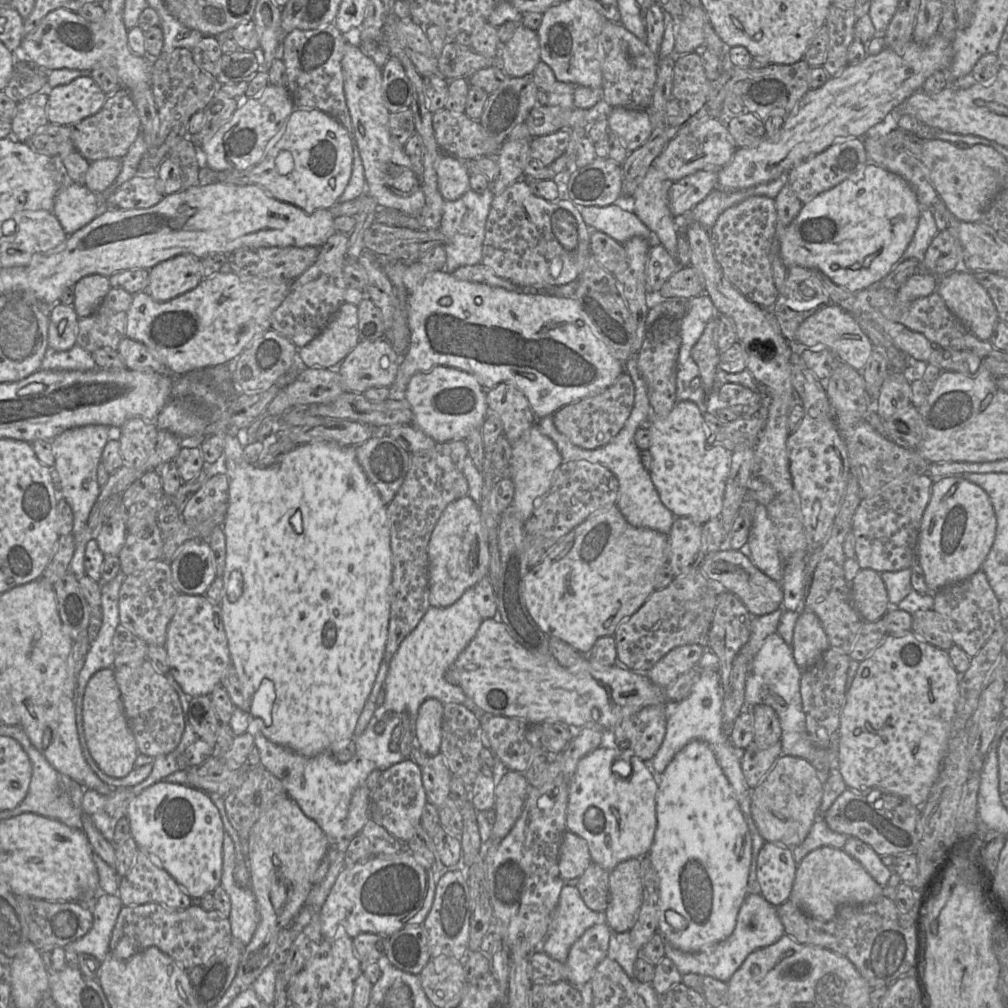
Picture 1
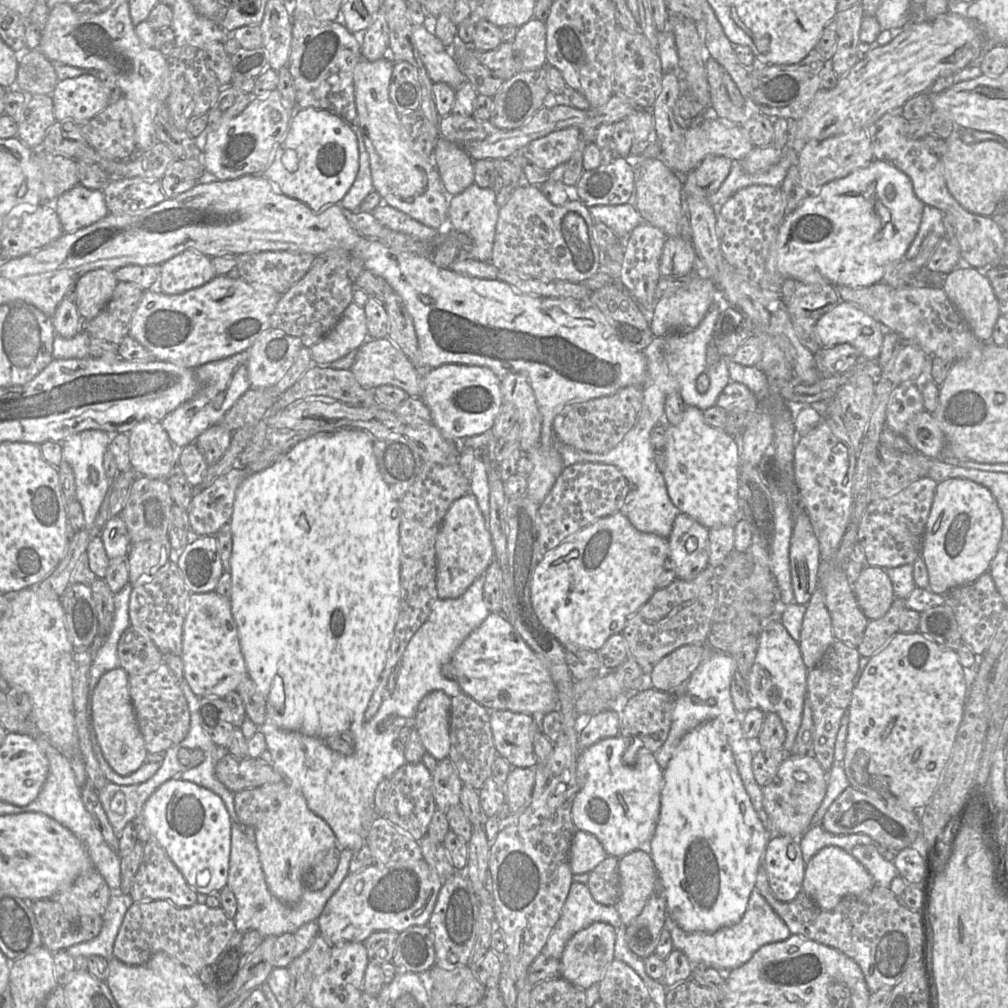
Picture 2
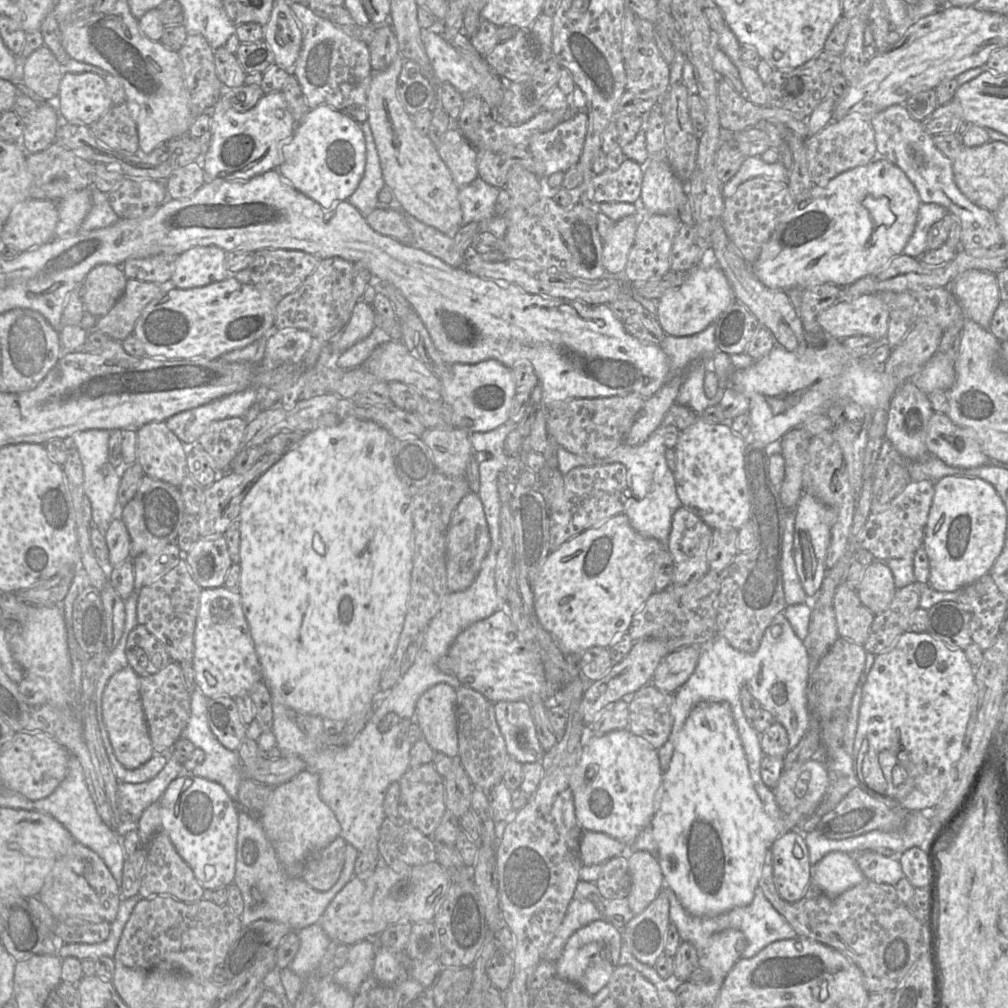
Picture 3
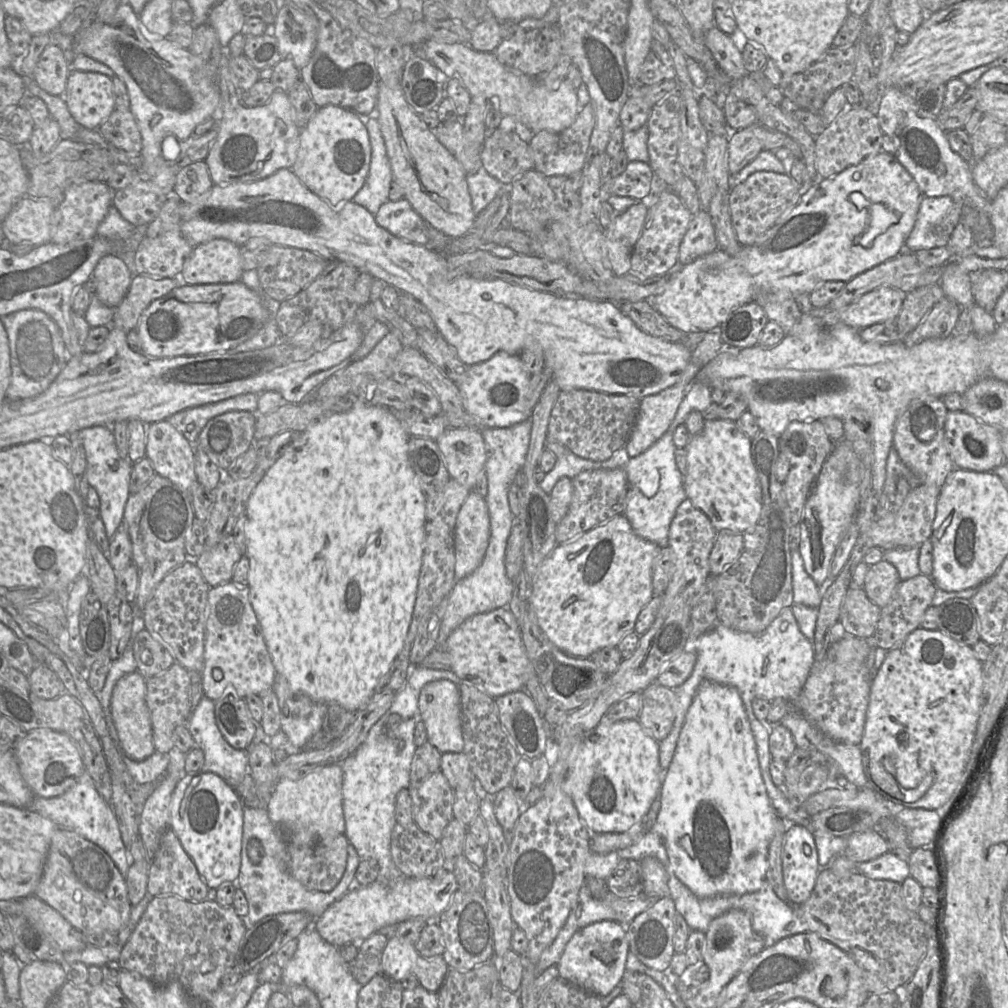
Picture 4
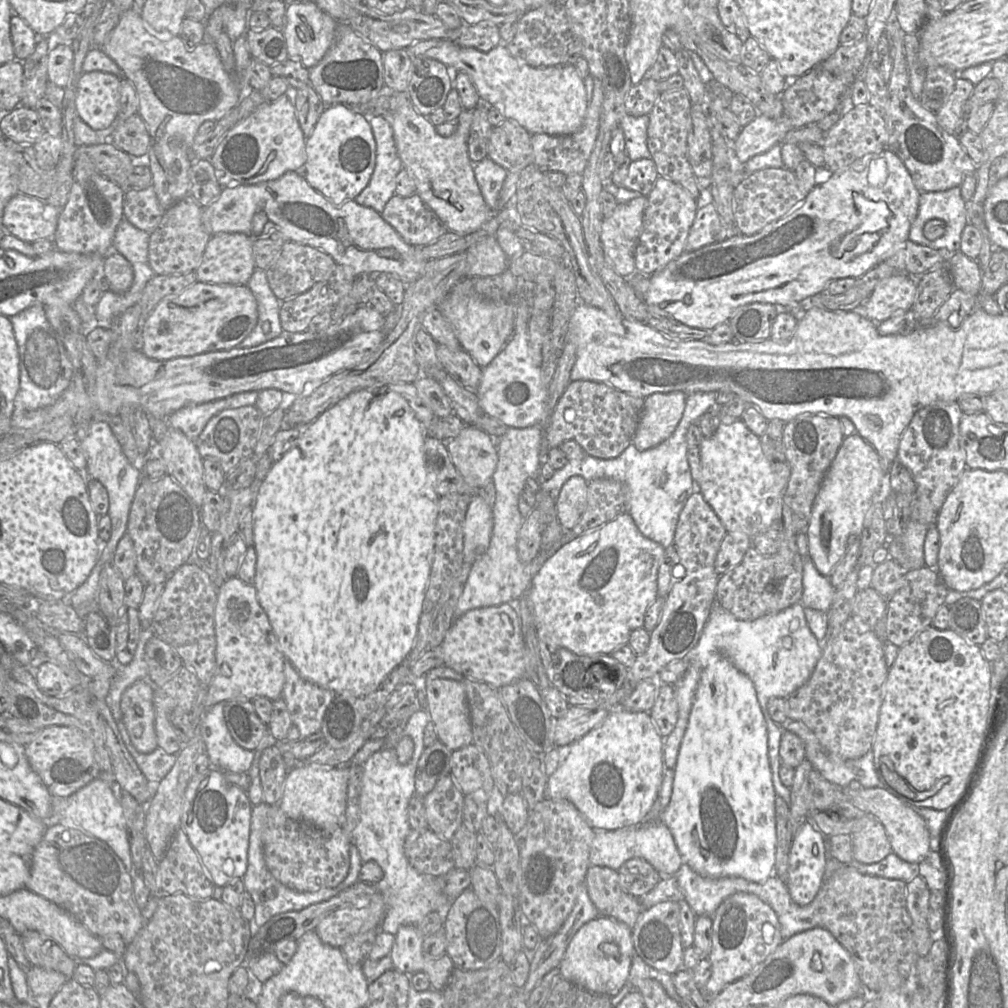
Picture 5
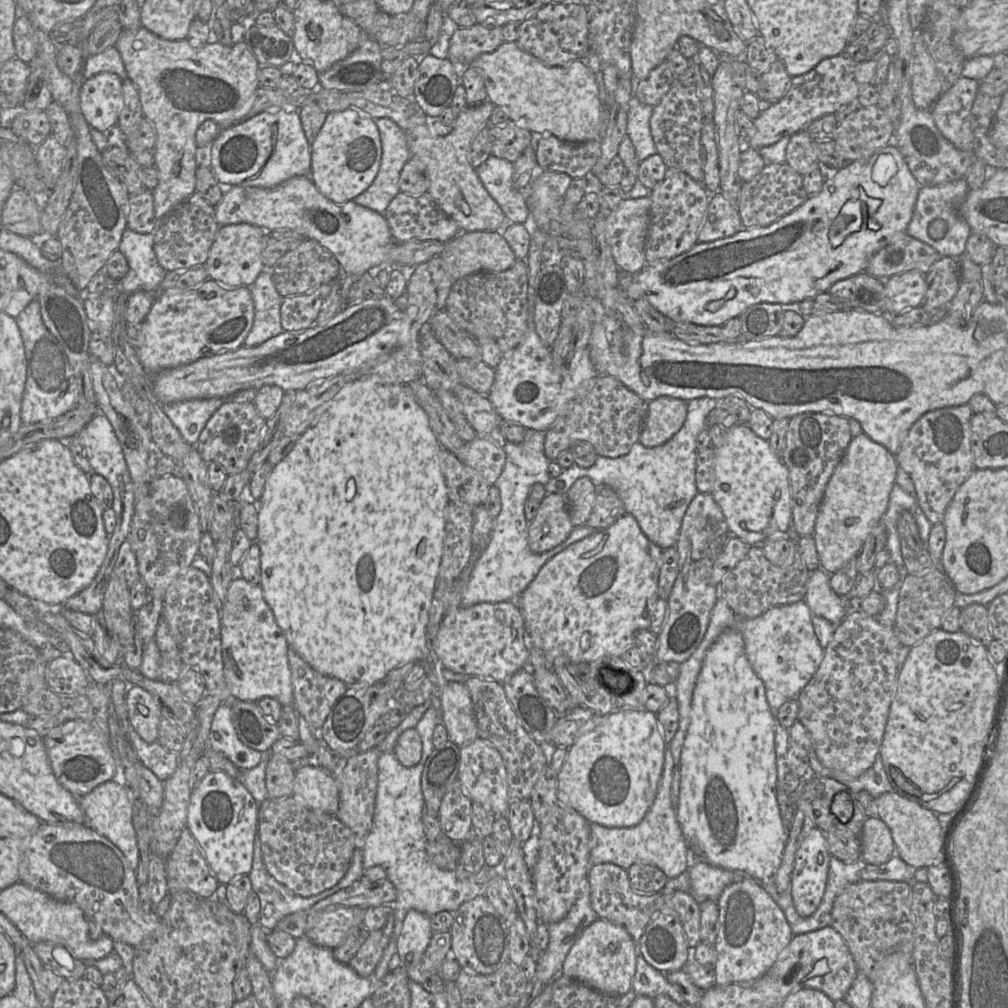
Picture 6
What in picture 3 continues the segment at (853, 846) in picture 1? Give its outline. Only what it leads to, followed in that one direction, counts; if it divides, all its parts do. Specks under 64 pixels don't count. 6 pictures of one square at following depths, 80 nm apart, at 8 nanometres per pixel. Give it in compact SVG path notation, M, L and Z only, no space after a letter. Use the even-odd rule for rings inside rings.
M875 851L858 852L854 859L866 880L895 886L905 877L899 861Z

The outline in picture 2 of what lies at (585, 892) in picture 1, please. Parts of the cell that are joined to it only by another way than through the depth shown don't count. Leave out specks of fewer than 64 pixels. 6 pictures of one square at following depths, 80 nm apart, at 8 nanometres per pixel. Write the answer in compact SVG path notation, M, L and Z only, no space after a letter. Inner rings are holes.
M607 856L588 874L586 885L593 899L615 906L620 896L619 858Z

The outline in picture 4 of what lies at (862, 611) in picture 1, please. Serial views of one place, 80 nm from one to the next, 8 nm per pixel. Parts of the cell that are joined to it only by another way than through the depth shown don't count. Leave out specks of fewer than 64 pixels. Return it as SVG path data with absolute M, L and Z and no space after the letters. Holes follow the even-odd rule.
M883 559L869 567L862 589L869 600L882 609L890 603L900 583L897 569Z

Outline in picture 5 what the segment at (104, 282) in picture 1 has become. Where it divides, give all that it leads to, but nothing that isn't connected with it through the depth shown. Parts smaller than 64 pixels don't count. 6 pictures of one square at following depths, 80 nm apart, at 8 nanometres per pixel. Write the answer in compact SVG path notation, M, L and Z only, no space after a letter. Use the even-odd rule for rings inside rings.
M115 250L106 255L101 273L108 283L108 290L121 294L126 292L133 282L133 269L129 261Z

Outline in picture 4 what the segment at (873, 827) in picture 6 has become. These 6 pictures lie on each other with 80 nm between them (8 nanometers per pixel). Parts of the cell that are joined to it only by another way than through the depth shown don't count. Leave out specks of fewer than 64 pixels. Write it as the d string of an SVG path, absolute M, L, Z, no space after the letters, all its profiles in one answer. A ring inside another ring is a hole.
M874 828L851 834L844 855L857 864L876 859L889 851L889 843L883 834Z

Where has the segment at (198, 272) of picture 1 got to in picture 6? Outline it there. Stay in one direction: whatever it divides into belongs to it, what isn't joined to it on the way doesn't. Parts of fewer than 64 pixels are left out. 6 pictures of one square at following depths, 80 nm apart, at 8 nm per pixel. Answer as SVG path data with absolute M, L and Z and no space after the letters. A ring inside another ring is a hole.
M229 224L220 227L208 258L204 263L209 279L230 286L249 287L265 269L262 252L266 245L267 231L261 227L247 224Z

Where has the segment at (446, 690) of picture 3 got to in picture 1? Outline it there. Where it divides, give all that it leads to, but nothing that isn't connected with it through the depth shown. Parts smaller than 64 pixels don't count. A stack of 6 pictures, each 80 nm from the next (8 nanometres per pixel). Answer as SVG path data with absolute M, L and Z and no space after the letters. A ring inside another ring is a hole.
M435 698L425 700L419 707L415 720L416 744L428 756L440 753L443 703Z

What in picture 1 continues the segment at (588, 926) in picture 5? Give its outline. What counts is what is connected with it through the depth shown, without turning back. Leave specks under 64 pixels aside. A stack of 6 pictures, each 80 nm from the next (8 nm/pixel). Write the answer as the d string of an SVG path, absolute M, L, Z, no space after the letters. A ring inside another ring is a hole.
M596 924L573 943L565 962L567 981L575 986L590 982L598 964L607 957L611 933L607 924Z

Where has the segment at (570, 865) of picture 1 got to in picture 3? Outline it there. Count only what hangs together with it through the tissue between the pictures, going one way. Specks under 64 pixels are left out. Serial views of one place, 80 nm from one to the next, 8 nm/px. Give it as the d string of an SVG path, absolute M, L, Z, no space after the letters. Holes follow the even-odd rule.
M583 831L580 855L583 866L603 864L607 860L630 854L630 844L617 840L604 832Z

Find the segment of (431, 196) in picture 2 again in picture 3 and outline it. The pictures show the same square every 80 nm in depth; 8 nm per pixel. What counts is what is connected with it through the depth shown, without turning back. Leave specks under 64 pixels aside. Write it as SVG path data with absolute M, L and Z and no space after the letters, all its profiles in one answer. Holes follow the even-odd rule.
M398 57L386 70L374 72L367 94L367 121L370 125L385 186L392 190L399 208L419 221L436 228L446 235L452 235L463 225L462 210L458 200L460 188L454 183L452 175L440 158L436 146L414 125L411 115L406 112L397 95L397 80L403 66L403 58Z

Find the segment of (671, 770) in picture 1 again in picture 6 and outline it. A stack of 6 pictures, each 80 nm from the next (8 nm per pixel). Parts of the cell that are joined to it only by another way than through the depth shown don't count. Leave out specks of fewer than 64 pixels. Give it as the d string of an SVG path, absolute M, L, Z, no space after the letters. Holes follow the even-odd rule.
M736 629L724 631L707 651L698 675L693 693L690 723L684 739L680 757L680 789L676 804L676 815L682 833L688 843L688 847L696 855L711 865L739 872L756 879L758 882L773 879L779 868L783 856L784 847L788 836L788 828L783 824L780 809L777 802L777 768L775 754L775 724L774 712L770 709L764 683L753 670L746 656L742 634Z

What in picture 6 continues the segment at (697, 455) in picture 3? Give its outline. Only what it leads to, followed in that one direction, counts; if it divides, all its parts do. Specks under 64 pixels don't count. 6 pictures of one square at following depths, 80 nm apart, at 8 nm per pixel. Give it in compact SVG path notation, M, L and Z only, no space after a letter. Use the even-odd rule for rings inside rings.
M736 423L727 429L724 442L716 448L715 451L715 482L711 492L712 497L720 507L726 519L729 532L738 536L744 542L751 545L761 545L766 539L772 535L787 535L792 528L792 512L791 512L791 491L790 491L790 478L789 472L783 461L772 451L768 440L759 437L747 424Z

